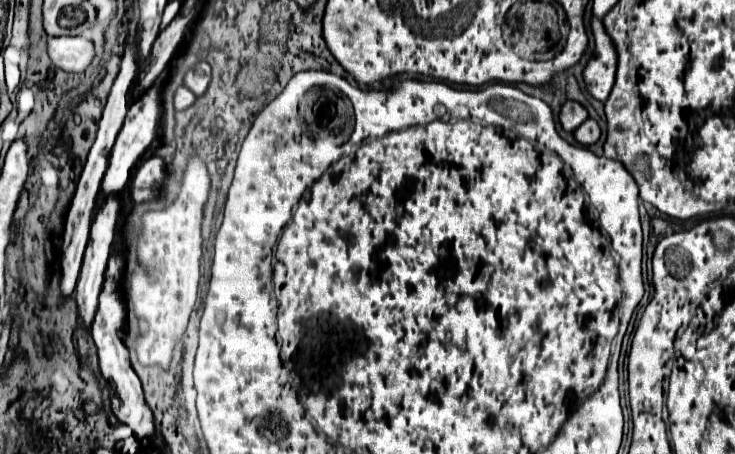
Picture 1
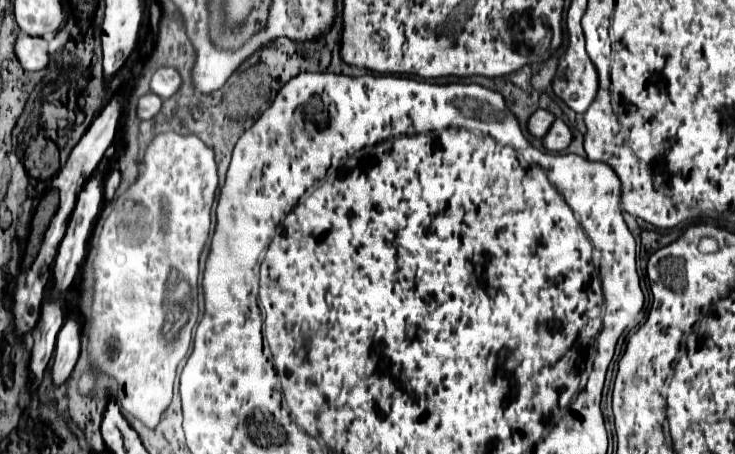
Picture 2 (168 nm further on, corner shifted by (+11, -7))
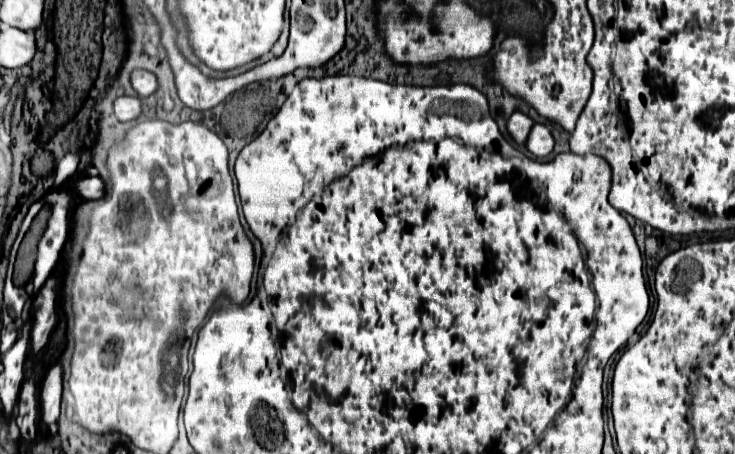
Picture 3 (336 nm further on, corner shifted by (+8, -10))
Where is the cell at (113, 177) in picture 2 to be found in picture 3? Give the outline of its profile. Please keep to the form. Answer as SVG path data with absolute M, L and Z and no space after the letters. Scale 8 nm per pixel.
M96 176L96 178L80 178L72 184L72 188L76 190L78 196L86 198L86 200L98 200L100 196L104 196L104 182Z

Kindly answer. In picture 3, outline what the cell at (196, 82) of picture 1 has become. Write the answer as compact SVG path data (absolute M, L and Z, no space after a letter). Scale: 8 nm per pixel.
M134 70L130 74L130 82L140 98L146 98L156 90L156 76L152 76L152 72L146 70Z

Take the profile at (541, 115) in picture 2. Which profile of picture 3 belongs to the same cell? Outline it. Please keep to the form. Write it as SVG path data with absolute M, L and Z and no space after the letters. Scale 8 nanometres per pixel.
M514 112L514 114L508 118L506 128L508 128L508 134L512 136L512 140L514 140L516 144L524 144L524 140L528 138L528 132L530 132L530 128L532 128L532 120L530 120L526 114L522 114L522 112Z

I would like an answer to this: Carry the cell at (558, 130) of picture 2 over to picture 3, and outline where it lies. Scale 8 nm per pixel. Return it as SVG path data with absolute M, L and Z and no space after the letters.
M536 122L536 124L532 126L532 130L530 130L528 138L526 138L526 148L528 148L528 152L532 152L532 154L538 156L538 158L544 158L544 156L548 156L548 154L552 152L552 148L554 148L554 138L552 138L552 134L546 130L544 124Z

